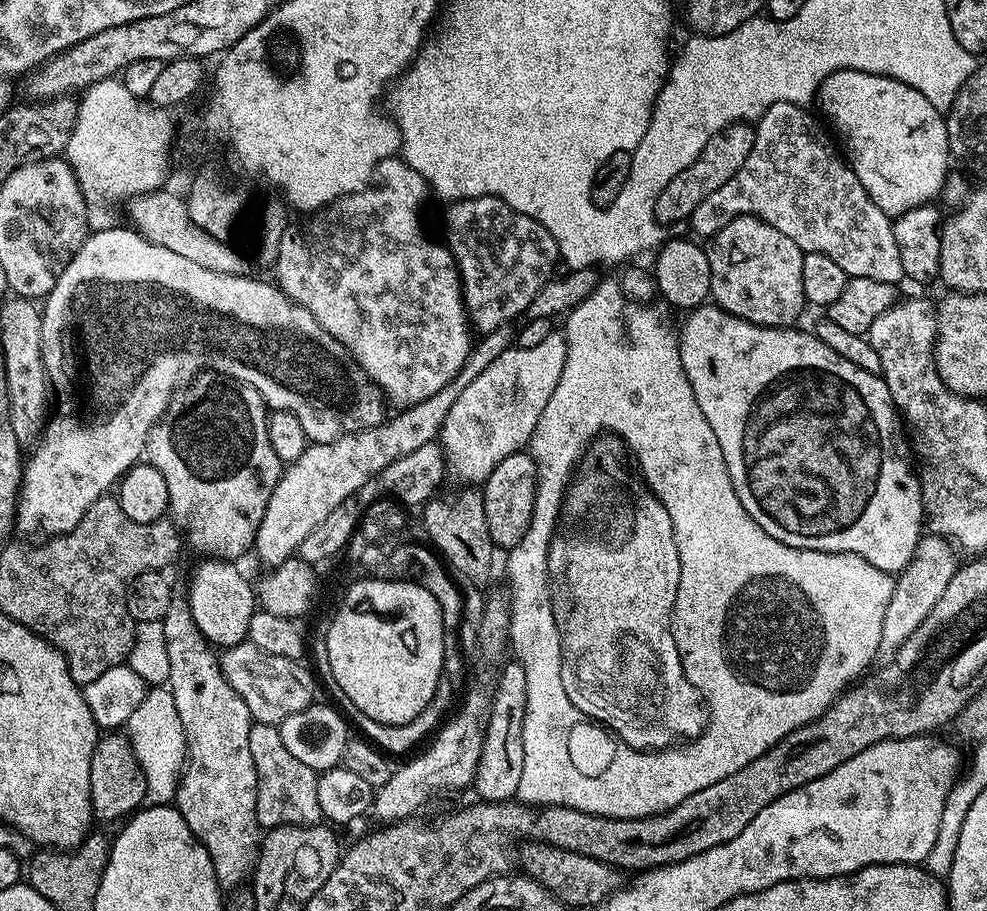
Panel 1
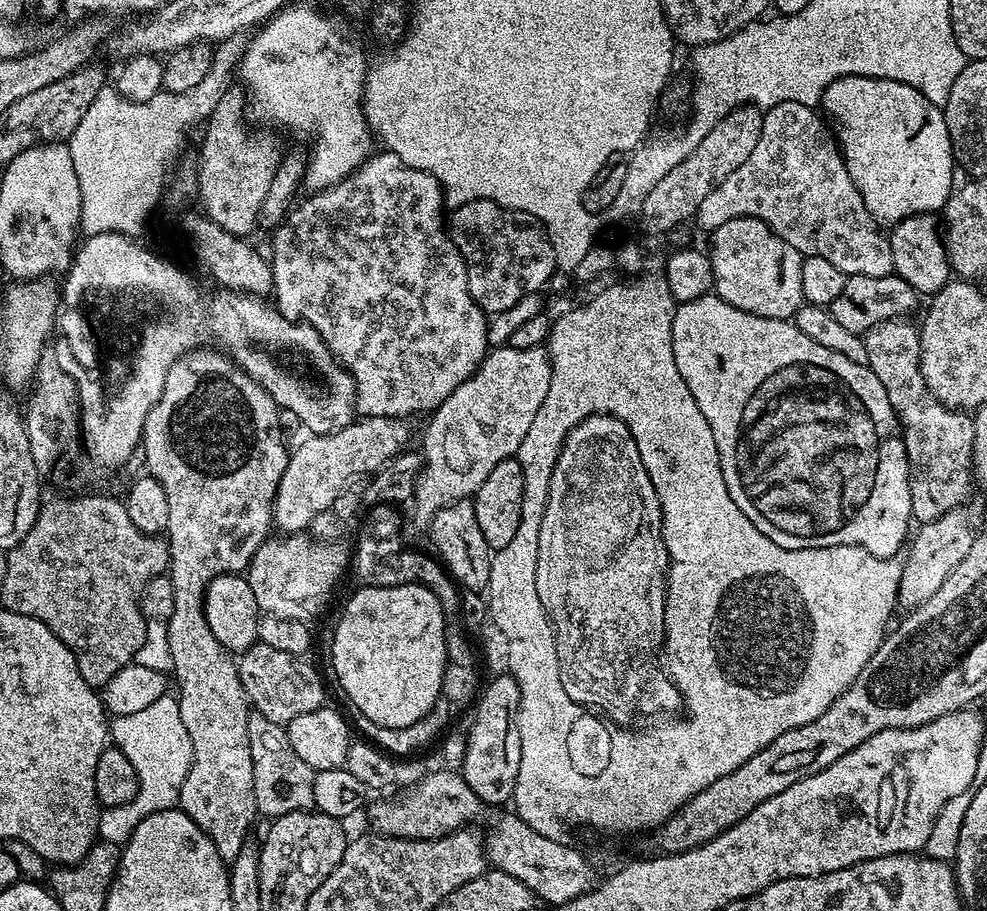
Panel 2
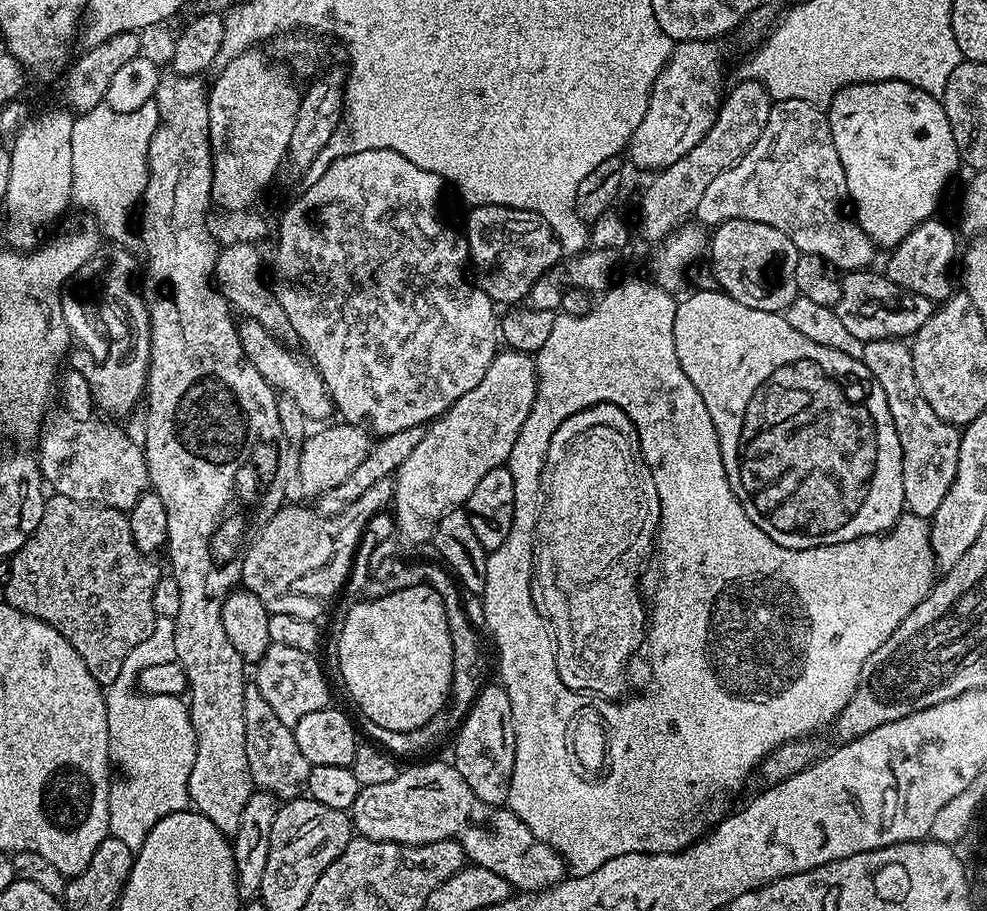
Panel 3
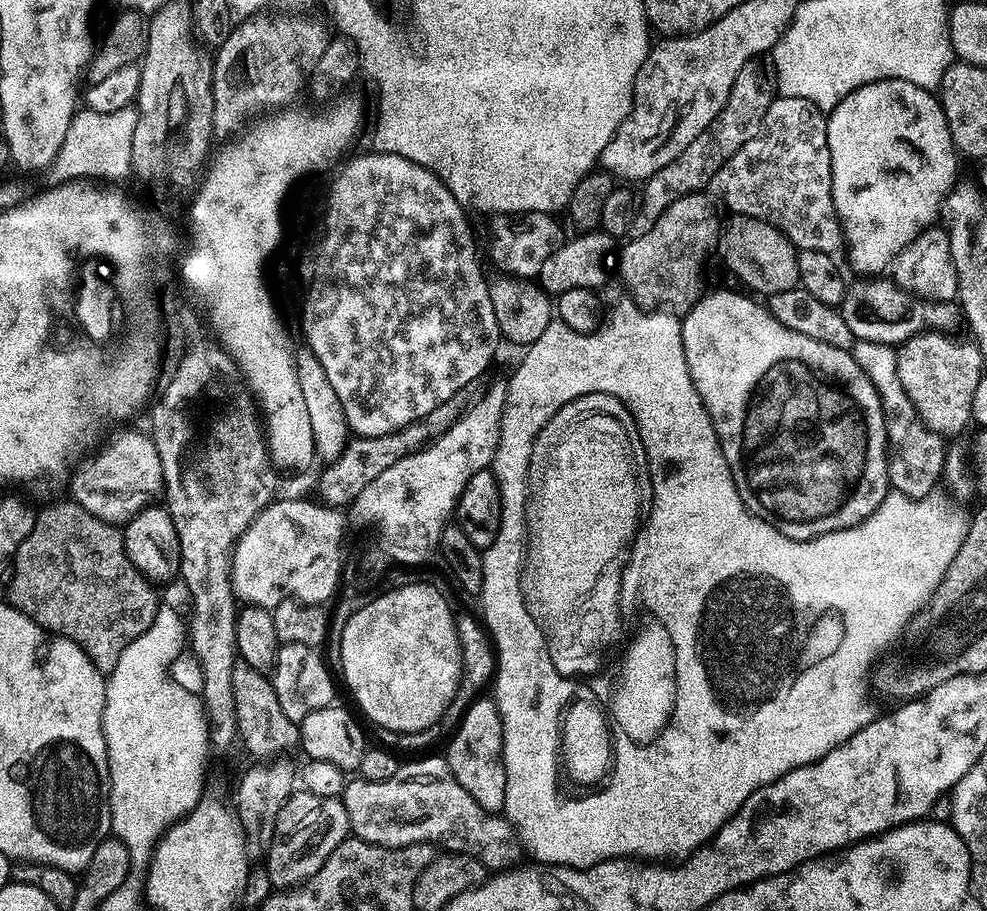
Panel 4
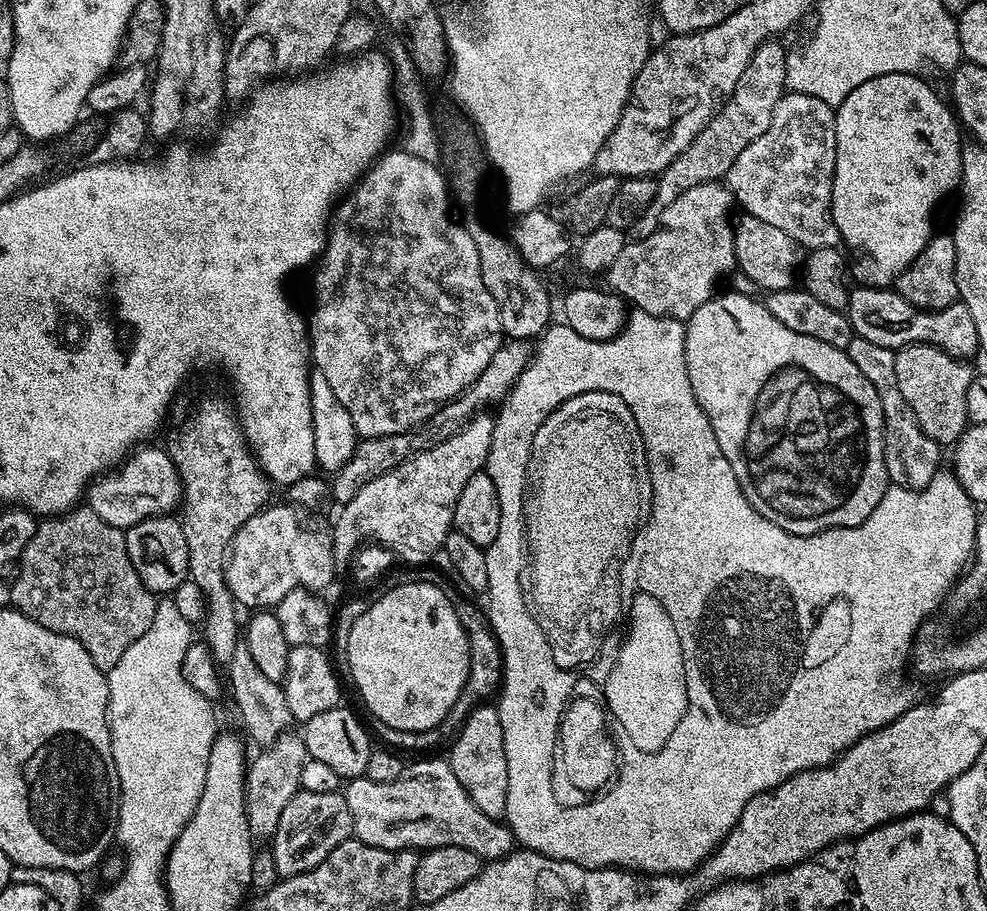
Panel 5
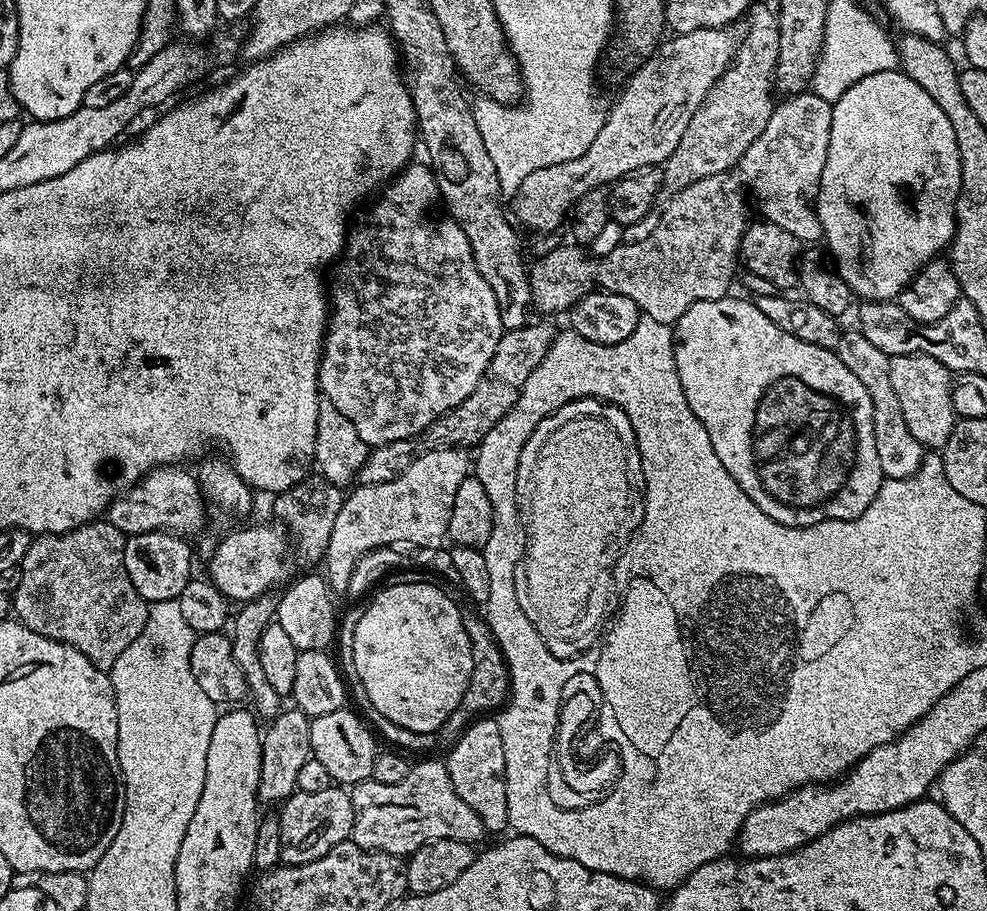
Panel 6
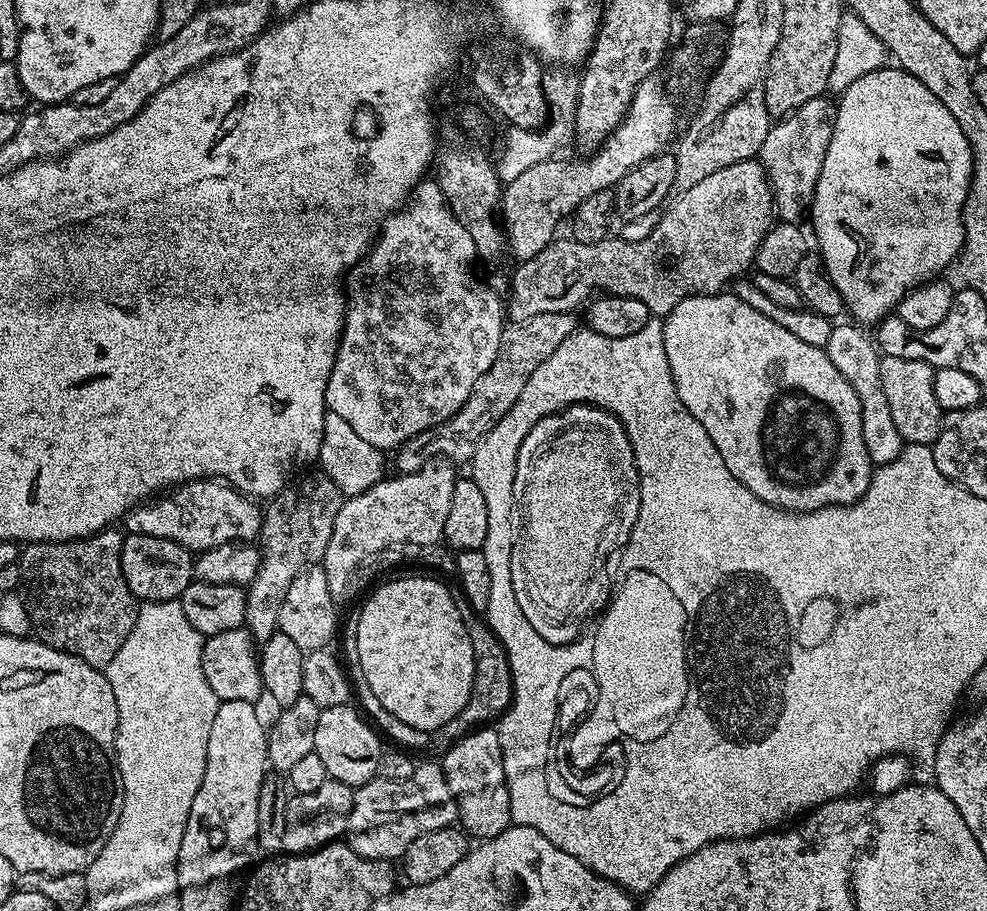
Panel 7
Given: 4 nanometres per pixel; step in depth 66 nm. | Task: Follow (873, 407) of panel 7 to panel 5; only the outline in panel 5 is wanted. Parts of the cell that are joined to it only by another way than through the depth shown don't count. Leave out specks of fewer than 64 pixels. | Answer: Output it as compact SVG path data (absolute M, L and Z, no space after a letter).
M853 335L846 349L850 362L866 374L870 386L878 390L878 398L882 402L882 422L884 423L884 461L889 481L897 488L909 488L915 492L926 487L930 478L941 471L941 445L930 438L914 418L914 410L906 406L906 398L902 398L902 390L898 390L898 378L894 374L896 352L886 346L878 346L878 342L870 342L866 338Z

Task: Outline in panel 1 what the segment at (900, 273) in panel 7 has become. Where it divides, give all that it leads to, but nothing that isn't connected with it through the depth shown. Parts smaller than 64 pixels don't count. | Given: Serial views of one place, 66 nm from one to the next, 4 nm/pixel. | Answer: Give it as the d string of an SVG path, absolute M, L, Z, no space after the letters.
M837 70L822 82L818 93L819 104L828 115L829 122L836 127L843 155L851 164L858 182L862 182L866 194L889 218L898 217L922 204L931 204L936 195L943 193L944 181L950 173L945 113L934 110L930 101L922 98L914 86L862 70Z

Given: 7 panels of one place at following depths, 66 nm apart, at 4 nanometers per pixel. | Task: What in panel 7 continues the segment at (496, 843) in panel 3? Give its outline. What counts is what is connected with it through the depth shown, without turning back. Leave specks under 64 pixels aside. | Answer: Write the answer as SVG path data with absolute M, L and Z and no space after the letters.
M421 763L415 774L405 780L377 778L368 781L367 784L359 785L355 789L350 818L348 819L346 842L355 852L362 854L362 858L396 862L403 857L405 850L410 846L410 842L414 842L414 838L418 838L423 832L430 830L453 827L457 820L456 800L450 794L450 786L444 777L443 767L439 763Z

